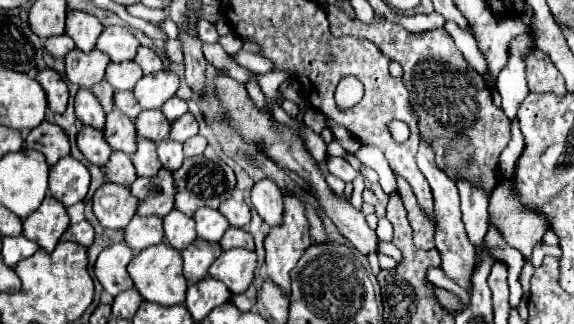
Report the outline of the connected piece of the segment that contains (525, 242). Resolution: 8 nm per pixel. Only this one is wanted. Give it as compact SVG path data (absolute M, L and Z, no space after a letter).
M506 179L502 181L491 194L488 212L490 221L498 228L499 232L502 232L504 240L506 240L510 246L518 248L518 250L524 254L524 258L526 258L526 264L524 264L522 274L520 274L520 284L522 284L522 288L524 288L524 296L528 298L528 294L530 294L530 278L532 278L532 274L534 274L534 266L532 266L532 262L530 262L532 248L542 241L542 237L548 229L548 220L546 220L544 214L527 210L527 208L522 206L514 192L512 180L508 182Z

